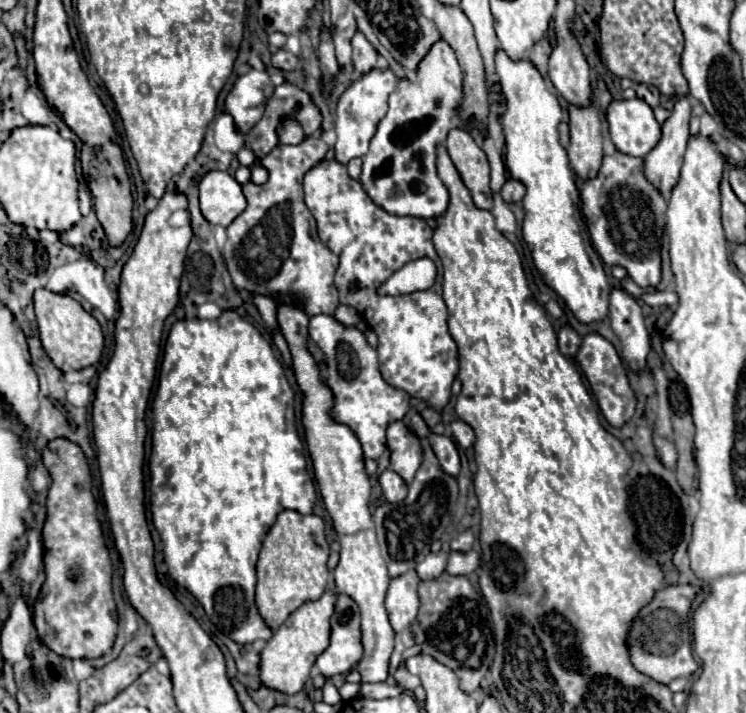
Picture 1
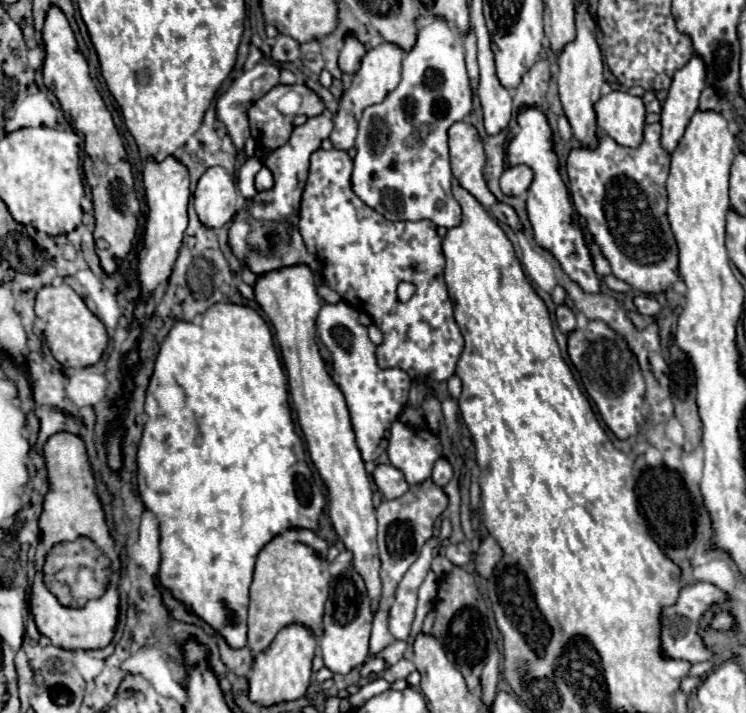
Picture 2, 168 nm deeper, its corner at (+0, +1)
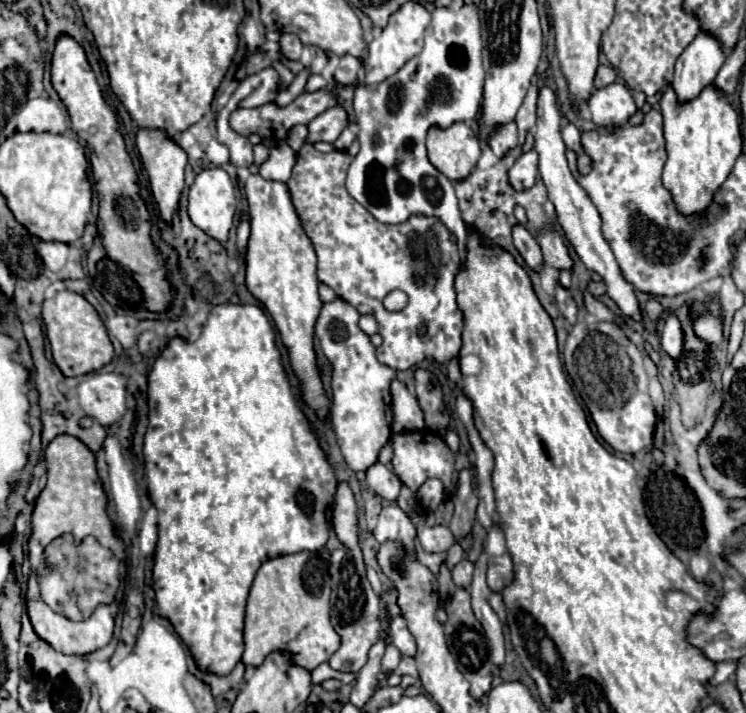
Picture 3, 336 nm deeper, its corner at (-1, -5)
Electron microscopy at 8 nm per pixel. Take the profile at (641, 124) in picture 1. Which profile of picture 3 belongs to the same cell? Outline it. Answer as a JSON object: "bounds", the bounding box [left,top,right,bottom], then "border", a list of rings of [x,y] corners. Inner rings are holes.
{"bounds":[588,84,636,130],"border":[[[610,84],[600,88],[588,100],[588,108],[596,126],[614,130],[624,124],[636,114],[636,104],[632,92],[624,84]]]}

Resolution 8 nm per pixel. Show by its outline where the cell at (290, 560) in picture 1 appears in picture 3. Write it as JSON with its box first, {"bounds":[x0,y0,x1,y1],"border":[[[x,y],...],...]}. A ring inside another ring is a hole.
{"bounds":[244,552,340,670],"border":[[[296,552],[266,560],[256,572],[244,620],[244,656],[246,666],[260,666],[274,650],[286,650],[306,670],[326,662],[338,648],[340,636],[330,624],[330,576],[322,554]]]}

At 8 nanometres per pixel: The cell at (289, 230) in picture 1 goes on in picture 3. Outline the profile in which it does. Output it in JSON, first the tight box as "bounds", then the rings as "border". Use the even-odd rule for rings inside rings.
{"bounds":[306,106,348,144],"border":[[[334,106],[334,108],[326,110],[324,114],[316,116],[308,124],[306,144],[316,144],[316,142],[328,142],[328,144],[332,144],[340,136],[340,130],[346,124],[348,124],[346,122],[346,112],[340,106]]]}

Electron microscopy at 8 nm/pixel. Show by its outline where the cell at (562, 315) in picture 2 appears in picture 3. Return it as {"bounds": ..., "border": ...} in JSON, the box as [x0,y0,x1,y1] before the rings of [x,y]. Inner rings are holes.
{"bounds":[554,286,578,324],"border":[[[556,286],[554,298],[556,298],[556,304],[558,304],[560,314],[562,314],[570,324],[574,324],[574,322],[576,322],[576,312],[578,312],[578,308],[576,308],[576,302],[574,302],[570,290],[564,290],[562,286]]]}

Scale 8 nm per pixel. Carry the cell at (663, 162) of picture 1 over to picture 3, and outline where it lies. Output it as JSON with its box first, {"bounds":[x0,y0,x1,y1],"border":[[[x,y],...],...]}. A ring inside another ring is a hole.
{"bounds":[672,32,726,104],"border":[[[700,32],[676,62],[672,88],[678,102],[684,104],[698,98],[698,94],[714,82],[724,62],[726,54],[722,44],[714,36]]]}

